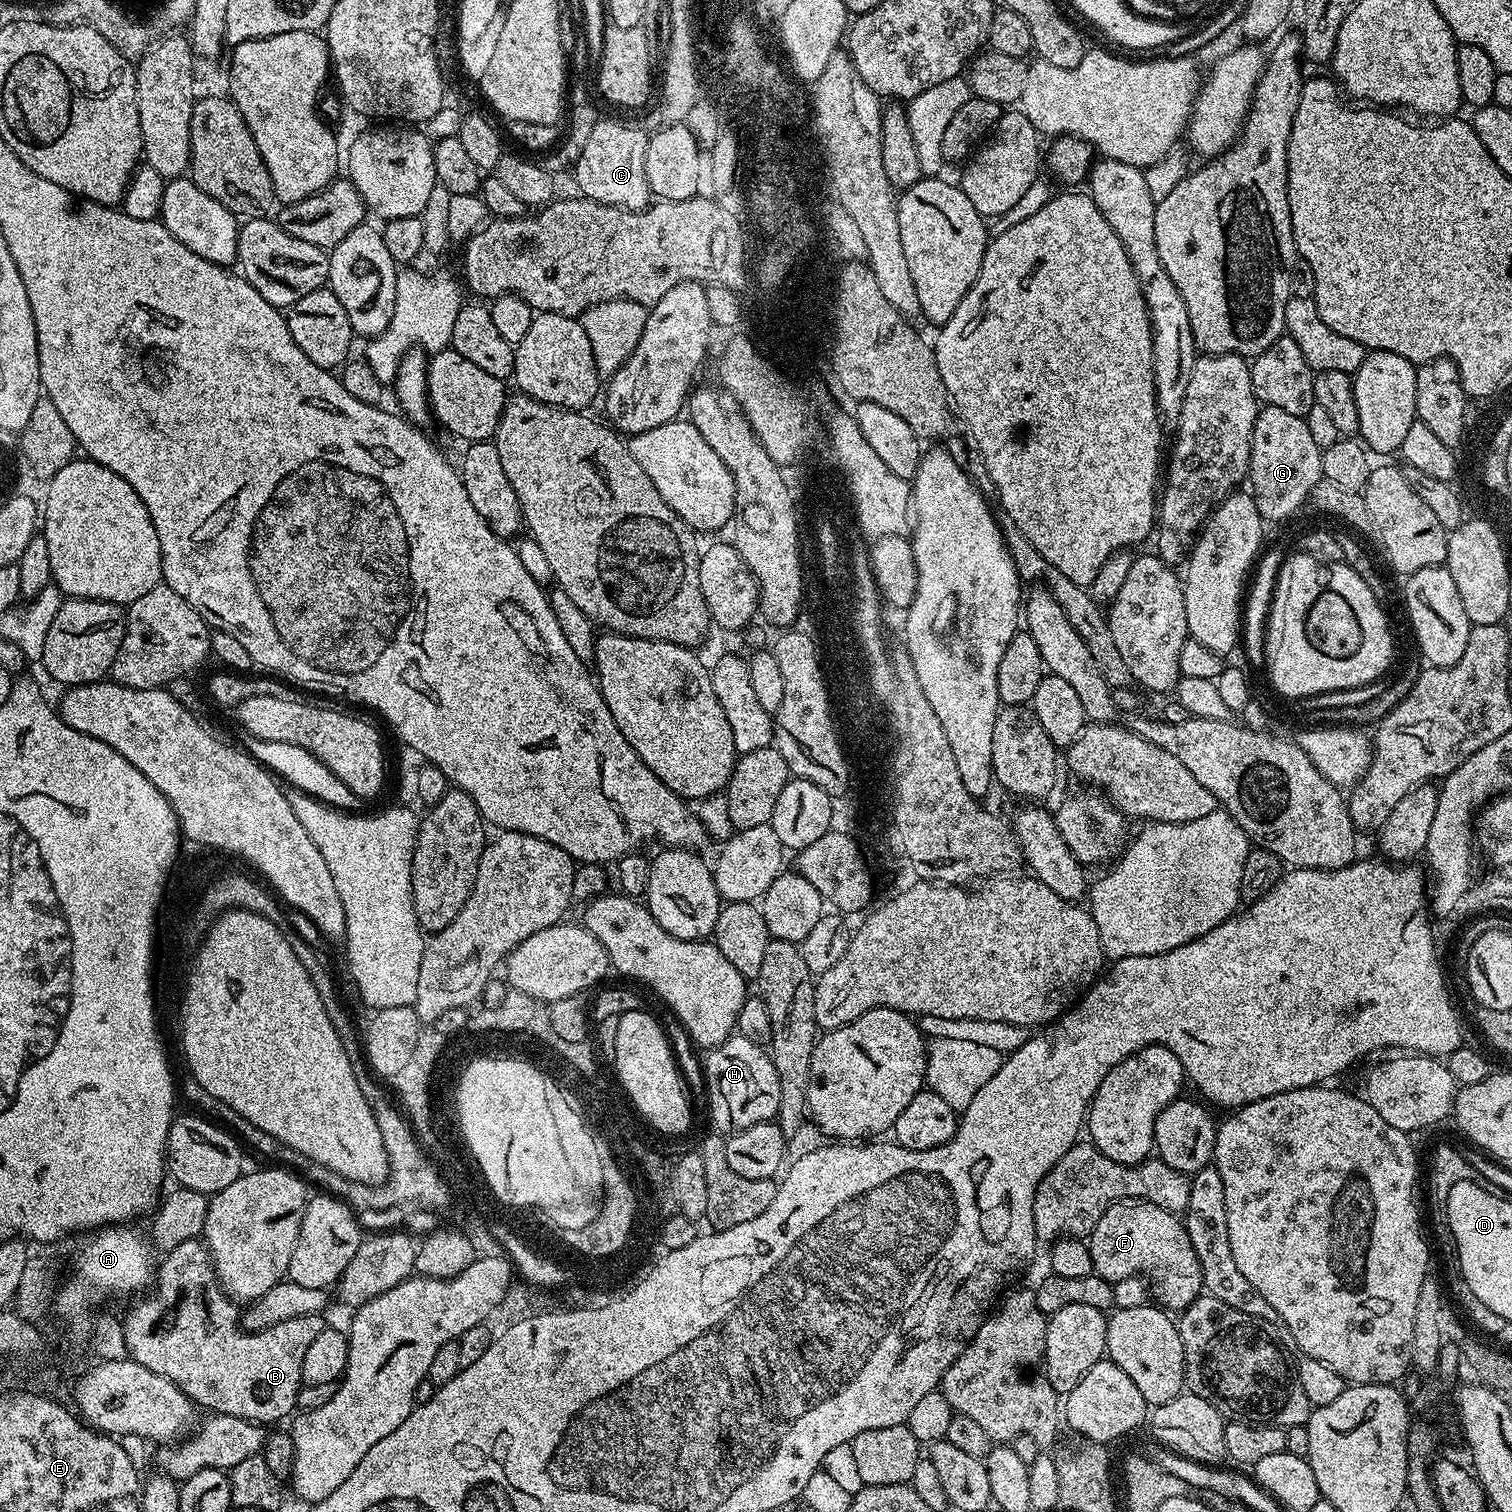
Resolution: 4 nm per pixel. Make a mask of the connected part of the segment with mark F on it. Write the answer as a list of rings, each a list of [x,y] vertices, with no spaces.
[[[1143,1202],[1111,1204],[1098,1218],[1098,1226],[1094,1226],[1086,1243],[1095,1275],[1115,1282],[1143,1274],[1150,1281],[1151,1295],[1156,1295],[1155,1303],[1165,1309],[1189,1308],[1202,1294],[1204,1280],[1198,1254],[1190,1246],[1183,1219],[1177,1213],[1162,1210],[1162,1206]]]

